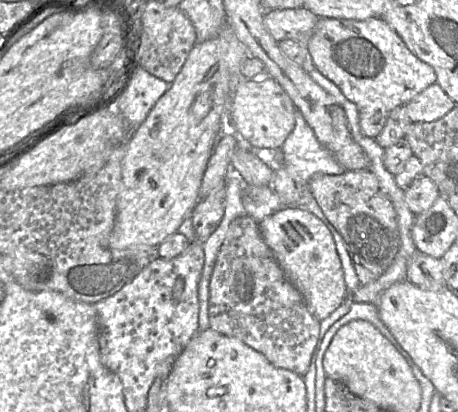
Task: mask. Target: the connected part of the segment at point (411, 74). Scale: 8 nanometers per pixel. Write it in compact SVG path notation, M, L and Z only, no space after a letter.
M321 17L314 27L307 47L316 69L356 105L361 132L373 139L382 131L394 108L404 106L437 80L434 69L416 57L382 18L355 21Z

